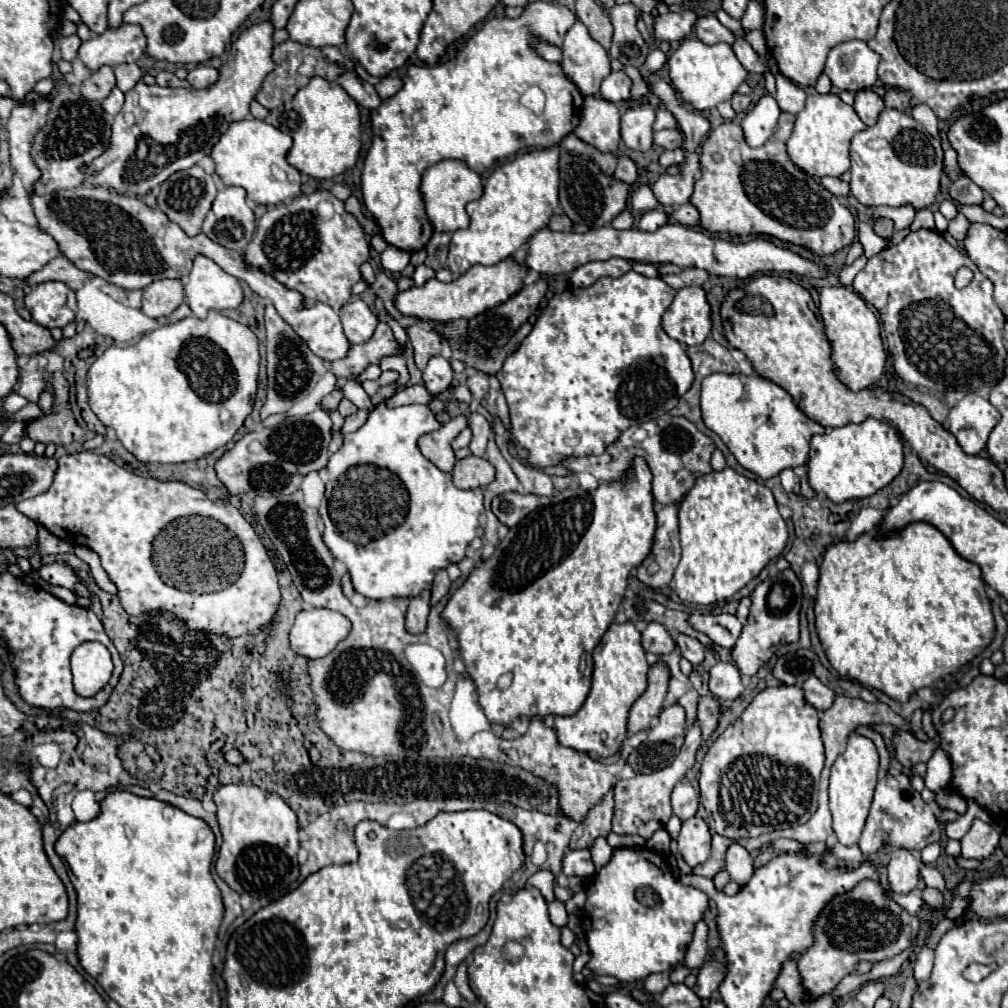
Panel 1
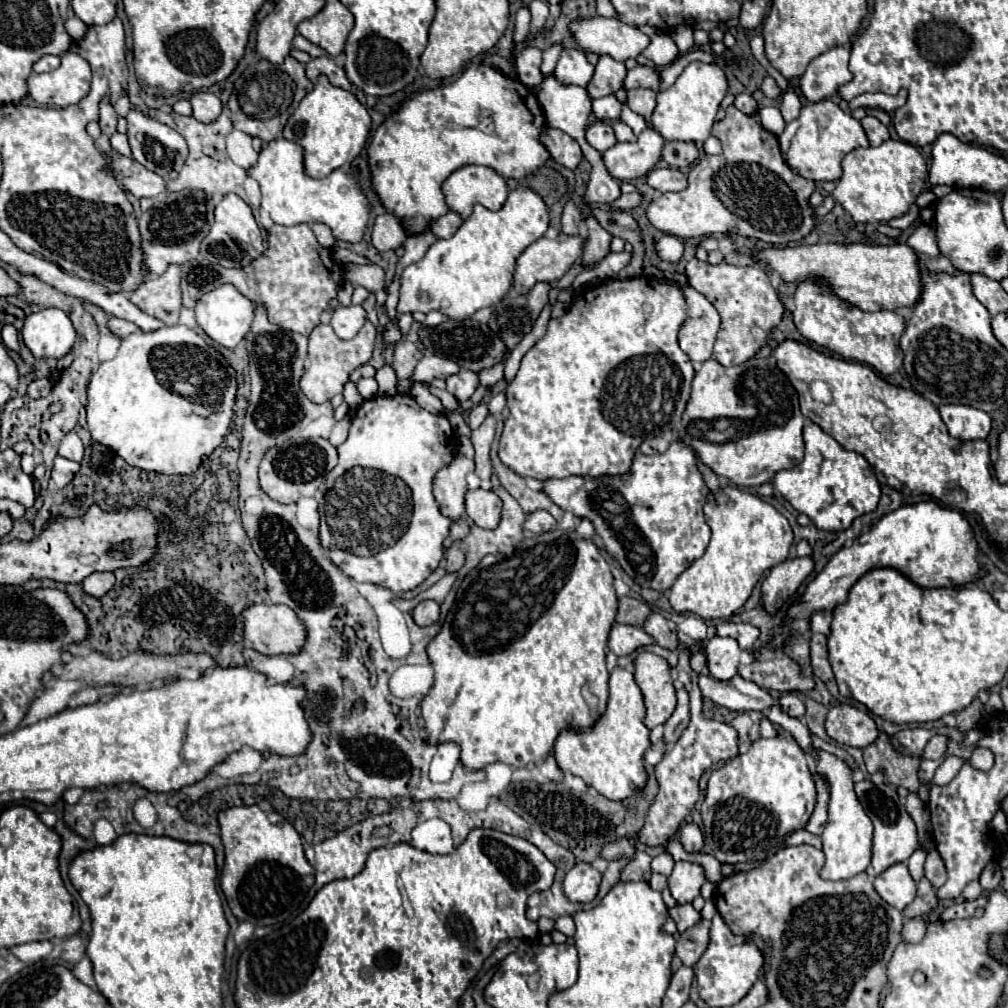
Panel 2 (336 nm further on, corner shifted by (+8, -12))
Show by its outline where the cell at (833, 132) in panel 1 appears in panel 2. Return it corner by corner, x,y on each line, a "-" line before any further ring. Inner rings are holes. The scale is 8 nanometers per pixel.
821,100
821,102
807,102
801,108
797,120
789,122
785,132
779,136
781,152
791,166
791,170
807,180
813,182
837,182
841,178
841,160
855,148
867,148
867,136
859,120
851,114
843,112
835,102

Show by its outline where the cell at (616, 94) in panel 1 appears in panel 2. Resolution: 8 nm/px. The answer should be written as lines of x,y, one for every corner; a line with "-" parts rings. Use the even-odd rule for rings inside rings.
609,94
603,98
595,98
593,100
593,114
597,116
597,120
617,120
621,114
621,102

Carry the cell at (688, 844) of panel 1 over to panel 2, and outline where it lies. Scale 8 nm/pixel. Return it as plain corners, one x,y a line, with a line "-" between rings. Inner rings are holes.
675,862
673,874
669,876
669,890
679,904
693,902
699,896
699,888
705,882
705,870
693,862

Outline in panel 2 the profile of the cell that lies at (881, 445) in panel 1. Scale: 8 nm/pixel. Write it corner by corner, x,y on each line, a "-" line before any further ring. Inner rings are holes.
807,422
803,428
803,438
805,438
805,458
799,466
791,468
791,470
781,470
775,474
773,478
773,486
775,490
801,514
807,514
811,518
811,522
821,528
821,530
843,530
847,528
853,518
873,512
877,508
879,496
881,496
881,488
875,476
873,466
857,452
851,452
847,448
843,448
833,436
825,434
817,424

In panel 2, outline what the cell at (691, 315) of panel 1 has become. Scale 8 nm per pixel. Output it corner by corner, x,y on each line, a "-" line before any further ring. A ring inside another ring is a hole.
681,286
687,302
687,320
679,328
679,346
693,362
705,362
713,354
719,314
715,306
691,286

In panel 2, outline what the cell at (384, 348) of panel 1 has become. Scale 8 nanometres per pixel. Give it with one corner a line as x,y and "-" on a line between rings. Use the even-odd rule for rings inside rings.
369,320
363,324
363,328
357,332
353,340
341,340
339,336
335,336
329,324
319,324
309,336
309,360
307,360
305,374
299,382
303,394
317,404
331,400
335,394
341,394
345,382
349,380
349,374
357,366
363,366
369,362
375,348
375,336
377,336
377,330

